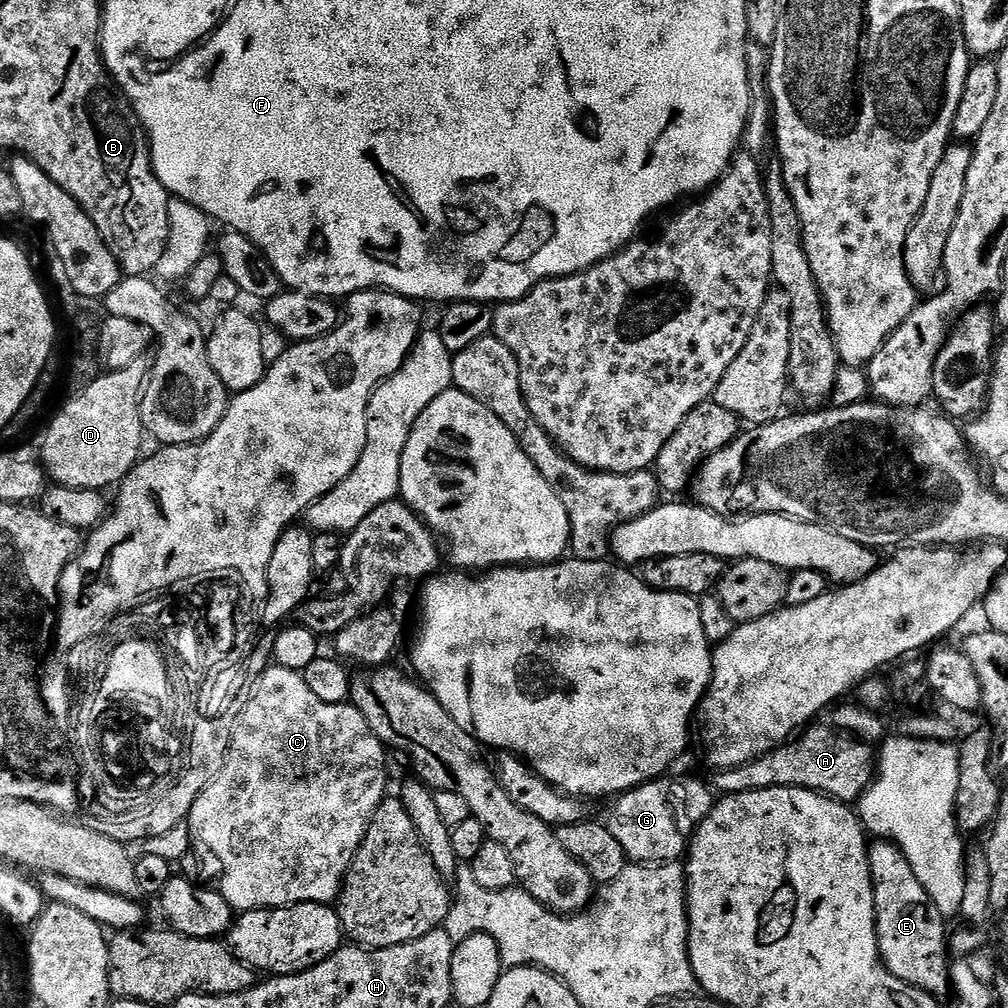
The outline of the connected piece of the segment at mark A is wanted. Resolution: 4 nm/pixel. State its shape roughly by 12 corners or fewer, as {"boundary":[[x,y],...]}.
{"boundary":[[820,723],[717,771],[715,791],[808,788],[859,801],[873,749]]}

